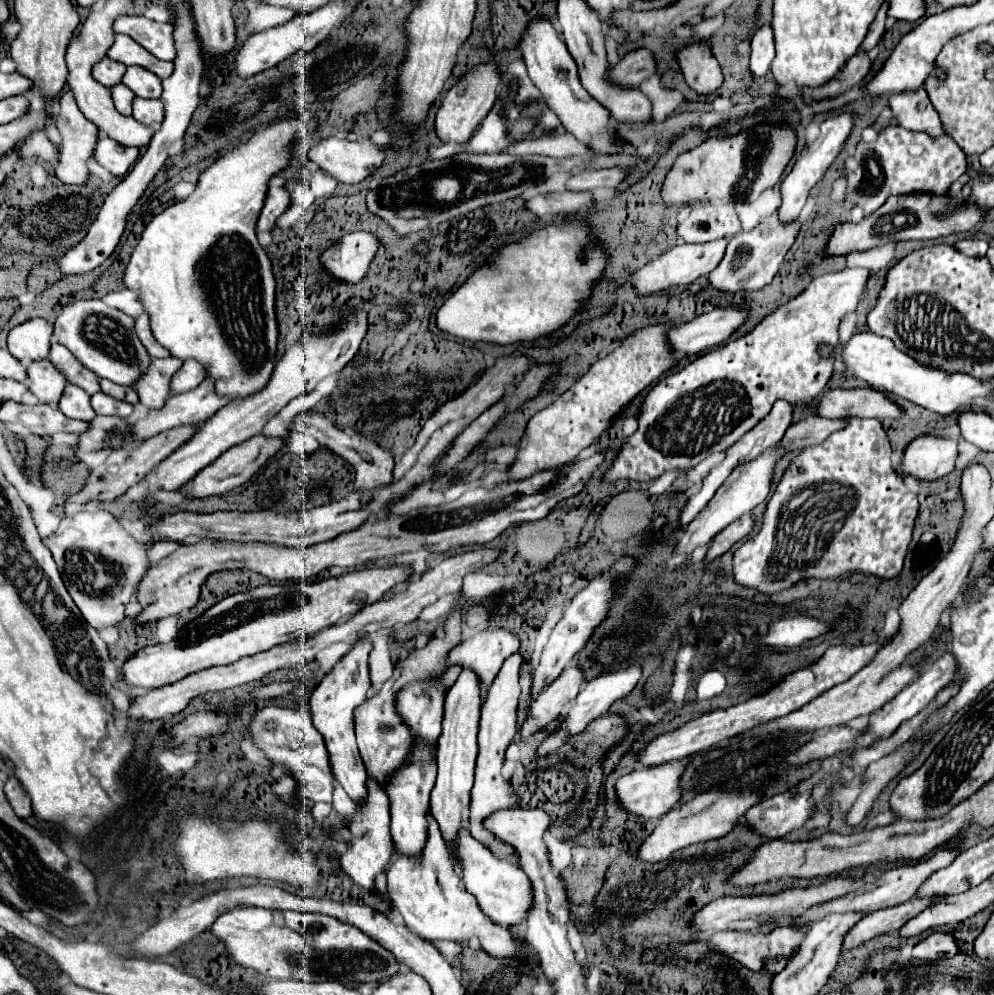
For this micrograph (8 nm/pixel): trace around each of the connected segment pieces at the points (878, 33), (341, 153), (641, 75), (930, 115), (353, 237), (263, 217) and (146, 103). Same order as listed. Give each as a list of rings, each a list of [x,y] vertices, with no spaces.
[[[884,2],[884,6],[880,6],[880,10],[878,10],[878,14],[876,14],[876,18],[874,18],[874,22],[872,22],[864,42],[862,42],[862,46],[860,46],[862,50],[872,50],[880,42],[880,38],[882,38],[882,34],[886,30],[886,26],[884,26],[886,16],[888,16],[888,2]]]
[[[328,138],[314,146],[308,158],[334,180],[356,184],[382,164],[384,148],[370,140],[348,142],[342,138]]]
[[[648,50],[628,52],[612,70],[608,70],[608,80],[616,86],[640,86],[650,74],[656,72],[656,62]]]
[[[920,88],[918,92],[892,94],[888,106],[898,126],[914,132],[926,132],[932,134],[934,138],[944,134],[944,128],[940,126],[940,116],[936,114],[936,108],[928,100],[924,88]]]
[[[352,232],[328,246],[320,254],[324,272],[338,284],[360,284],[370,270],[370,264],[380,248],[378,236],[370,232]]]
[[[270,186],[266,192],[264,208],[258,218],[260,230],[272,230],[276,218],[290,206],[290,192],[286,186]]]
[[[134,98],[132,102],[132,118],[136,118],[142,124],[160,124],[164,118],[164,106],[160,100],[144,100]]]

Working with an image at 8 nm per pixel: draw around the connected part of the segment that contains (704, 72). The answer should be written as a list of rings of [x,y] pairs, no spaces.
[[[696,44],[696,46],[688,46],[682,48],[678,52],[678,62],[682,66],[686,84],[702,96],[708,96],[712,92],[716,92],[722,82],[722,70],[716,62],[716,58],[708,52],[708,44]]]

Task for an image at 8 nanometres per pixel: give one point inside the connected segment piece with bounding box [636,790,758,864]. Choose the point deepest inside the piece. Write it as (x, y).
(710, 815)

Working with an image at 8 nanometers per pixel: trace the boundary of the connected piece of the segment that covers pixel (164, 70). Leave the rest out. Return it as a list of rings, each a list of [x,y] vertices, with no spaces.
[[[116,34],[116,40],[108,50],[108,58],[122,62],[126,66],[134,66],[134,64],[142,66],[160,78],[168,78],[174,72],[172,62],[164,62],[148,54],[148,50],[144,50],[142,46],[136,46],[136,42],[132,42],[132,38],[128,38],[126,34]]]

